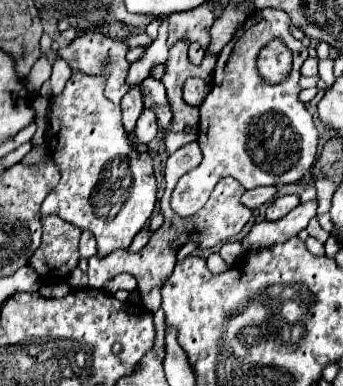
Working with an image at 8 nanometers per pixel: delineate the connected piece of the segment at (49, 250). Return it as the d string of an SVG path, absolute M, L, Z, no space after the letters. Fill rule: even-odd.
M55 215L43 217L43 241L41 247L33 253L29 265L47 281L57 277L57 281L65 279L71 269L79 263L79 235L81 229L75 225L61 221Z

